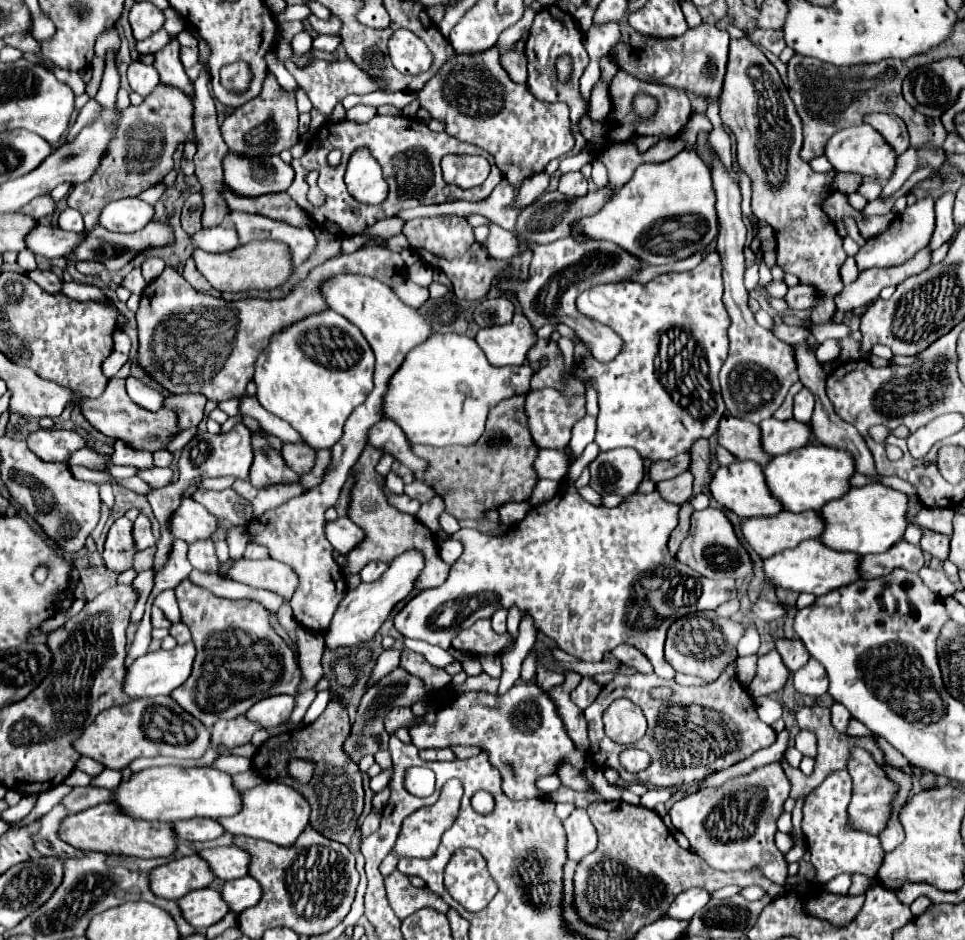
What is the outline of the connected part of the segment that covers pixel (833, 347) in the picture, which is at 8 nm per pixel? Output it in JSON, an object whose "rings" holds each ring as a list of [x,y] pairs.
{"rings":[[[830,339],[830,341],[824,341],[818,351],[816,351],[816,359],[824,365],[828,361],[834,361],[838,359],[838,353],[840,353],[840,347],[838,347],[838,341],[836,339]]]}

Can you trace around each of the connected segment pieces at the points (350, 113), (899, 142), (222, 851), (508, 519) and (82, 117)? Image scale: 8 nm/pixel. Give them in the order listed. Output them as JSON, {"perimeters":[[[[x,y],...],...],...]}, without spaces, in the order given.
{"perimeters":[[[[356,105],[356,107],[346,111],[346,119],[348,121],[358,121],[358,123],[366,123],[374,115],[376,115],[376,107],[368,107],[368,105]]],[[[870,113],[864,117],[864,123],[872,125],[896,153],[904,153],[908,149],[908,131],[900,117],[886,113]]],[[[234,845],[204,849],[204,851],[200,851],[200,857],[204,861],[208,861],[214,877],[218,877],[222,881],[244,877],[248,871],[248,863],[250,863],[250,855],[246,855],[242,849],[236,849]]],[[[506,503],[506,505],[502,505],[502,509],[498,513],[500,513],[500,521],[504,525],[514,527],[526,517],[528,511],[530,511],[528,503]]],[[[88,101],[88,103],[80,109],[80,113],[78,113],[78,117],[76,117],[76,121],[74,121],[74,125],[68,129],[66,143],[70,143],[70,141],[82,131],[84,125],[90,125],[90,121],[96,121],[96,119],[100,117],[100,113],[102,113],[102,107],[96,105],[96,101]]]]}

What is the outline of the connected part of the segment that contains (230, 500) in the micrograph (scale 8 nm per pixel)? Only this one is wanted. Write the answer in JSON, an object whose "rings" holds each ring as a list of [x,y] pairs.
{"rings":[[[194,489],[190,497],[202,503],[214,517],[232,521],[232,525],[244,525],[252,519],[250,503],[238,497],[232,489],[210,491],[210,489]]]}

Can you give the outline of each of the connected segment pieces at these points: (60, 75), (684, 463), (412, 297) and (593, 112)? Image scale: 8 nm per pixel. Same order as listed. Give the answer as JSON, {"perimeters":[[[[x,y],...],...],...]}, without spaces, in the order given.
{"perimeters":[[[[42,61],[42,64],[50,68],[59,81],[66,83],[72,89],[75,96],[79,96],[85,92],[86,84],[78,72],[54,67],[50,61]]],[[[682,453],[674,459],[668,459],[668,461],[656,461],[650,465],[650,471],[648,471],[648,477],[654,479],[654,483],[658,481],[664,481],[664,479],[672,479],[676,475],[680,475],[682,471],[686,471],[690,467],[690,455],[688,453]]],[[[404,281],[402,285],[394,287],[392,291],[398,295],[398,299],[402,299],[410,307],[420,307],[428,299],[428,289],[416,285],[412,281]]],[[[598,81],[598,85],[592,89],[592,103],[588,117],[594,123],[602,123],[608,117],[608,99],[606,99],[606,85]]]]}

